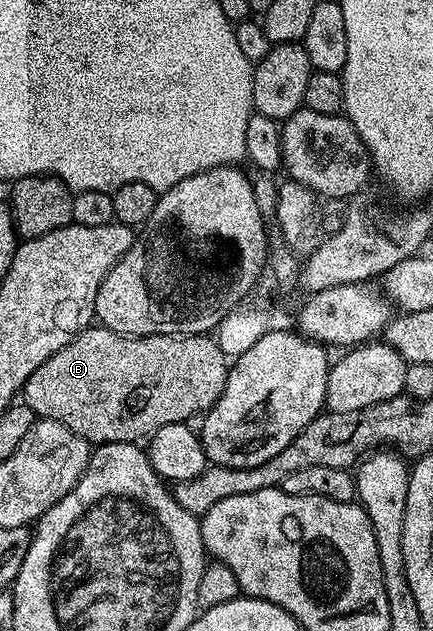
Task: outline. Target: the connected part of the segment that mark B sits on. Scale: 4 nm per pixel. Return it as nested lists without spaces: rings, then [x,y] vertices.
[[[91,326],[85,328],[84,331],[78,333],[72,338],[72,342],[68,342],[68,346],[64,346],[60,350],[56,350],[56,354],[52,354],[52,358],[48,358],[48,362],[44,362],[40,366],[36,366],[36,370],[32,370],[32,374],[26,380],[26,385],[22,387],[21,399],[26,399],[26,404],[35,413],[35,417],[43,420],[55,420],[64,426],[68,426],[68,430],[72,430],[80,438],[87,440],[92,446],[99,444],[111,444],[112,442],[142,442],[154,435],[154,432],[160,430],[162,426],[171,425],[172,423],[193,421],[193,416],[201,417],[209,412],[211,406],[220,398],[220,394],[226,385],[226,374],[228,371],[228,358],[220,350],[217,339],[213,335],[203,334],[200,336],[125,336],[119,332],[113,332],[101,326]]]

